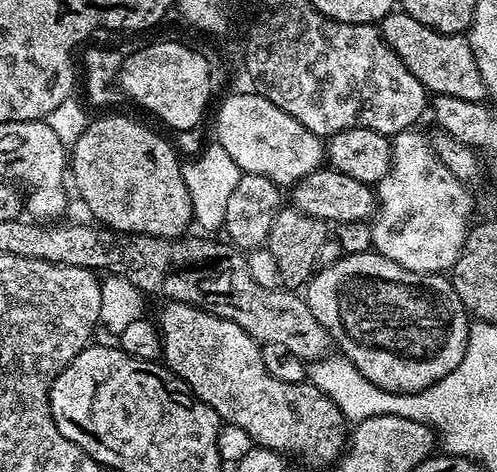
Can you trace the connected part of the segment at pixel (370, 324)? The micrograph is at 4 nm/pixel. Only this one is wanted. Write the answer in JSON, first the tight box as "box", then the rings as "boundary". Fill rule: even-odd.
{"box":[303,251,471,393],"boundary":[[[376,251],[350,253],[341,256],[334,265],[318,268],[313,276],[309,278],[303,296],[307,304],[311,307],[315,319],[319,319],[319,323],[323,323],[323,327],[328,331],[332,344],[336,348],[337,345],[341,348],[338,349],[340,356],[347,358],[359,372],[367,379],[371,379],[371,383],[375,383],[392,393],[417,393],[420,389],[426,389],[429,385],[434,385],[436,381],[443,379],[443,375],[451,375],[451,371],[455,371],[455,367],[459,367],[459,363],[465,354],[471,318],[466,313],[463,303],[455,291],[452,280],[448,276],[439,273],[407,271],[407,267],[403,267],[399,263],[387,259],[384,255]]]}

